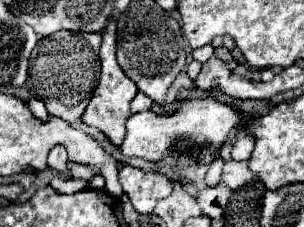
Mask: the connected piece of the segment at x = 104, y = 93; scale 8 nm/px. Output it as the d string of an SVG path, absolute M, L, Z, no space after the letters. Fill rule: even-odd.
M112 17L112 22L108 24L108 28L102 32L102 46L100 46L100 62L102 62L102 74L98 80L98 86L82 114L82 120L88 126L94 126L98 130L102 130L112 144L120 146L124 136L126 136L126 120L132 116L130 112L130 102L134 100L134 96L138 94L136 84L122 72L122 68L118 66L116 57L117 52L117 17Z

